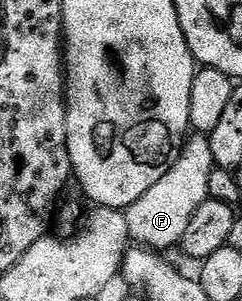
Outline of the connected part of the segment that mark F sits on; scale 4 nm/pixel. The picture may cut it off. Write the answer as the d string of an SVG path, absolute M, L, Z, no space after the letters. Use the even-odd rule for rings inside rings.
M191 135L183 144L176 162L172 162L168 174L164 174L164 178L160 178L160 182L156 182L156 186L148 189L141 198L136 198L132 206L125 208L131 241L151 250L177 249L182 243L185 227L192 222L192 214L210 199L208 178L212 178L215 167L209 135Z

